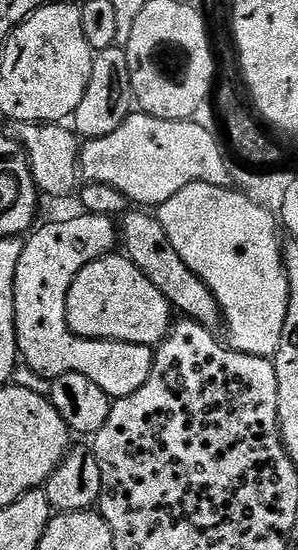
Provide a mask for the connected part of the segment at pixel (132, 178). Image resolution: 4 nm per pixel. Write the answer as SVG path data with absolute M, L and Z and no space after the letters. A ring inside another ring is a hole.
M141 111L131 112L120 127L116 127L116 131L112 131L112 135L104 135L103 137L95 137L87 140L80 149L80 173L87 182L95 181L96 183L108 183L108 187L116 187L116 191L120 191L125 195L127 202L136 204L138 207L157 207L165 203L168 199L172 199L172 195L176 195L176 191L184 191L184 187L188 187L192 183L208 183L215 185L221 189L227 188L231 184L230 181L230 165L226 162L226 157L222 154L222 145L205 129L202 125L197 125L197 120L189 121L169 121L168 119L156 119L152 115Z

